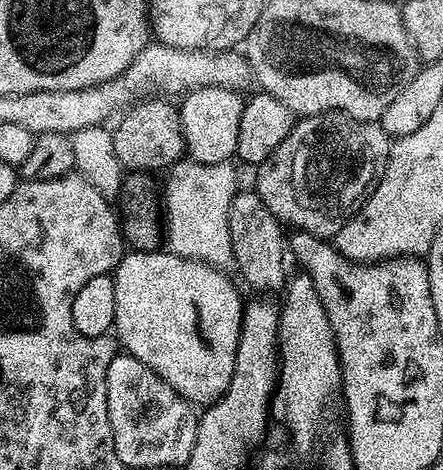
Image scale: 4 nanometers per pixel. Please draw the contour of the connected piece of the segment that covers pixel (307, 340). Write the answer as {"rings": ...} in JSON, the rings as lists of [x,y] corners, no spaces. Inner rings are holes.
{"rings":[[[307,274],[291,277],[287,285],[288,297],[282,300],[280,314],[280,338],[278,341],[278,379],[274,385],[270,412],[280,424],[285,424],[292,431],[292,440],[296,448],[304,452],[312,443],[315,445],[316,431],[320,428],[320,419],[324,416],[324,407],[332,400],[332,395],[339,393],[342,388],[340,378],[340,356],[336,352],[336,336],[332,332],[330,322],[324,313],[322,302],[312,285],[312,279]]]}

